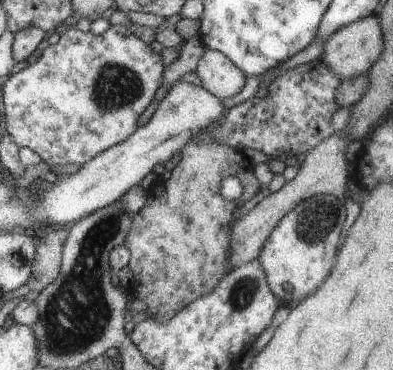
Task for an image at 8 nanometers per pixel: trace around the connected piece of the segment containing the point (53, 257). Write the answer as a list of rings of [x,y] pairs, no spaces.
[[[66,228],[52,230],[45,236],[42,235],[37,239],[36,260],[34,260],[34,268],[32,268],[32,276],[26,282],[26,288],[32,292],[42,292],[48,284],[56,280],[66,239],[70,234]]]

